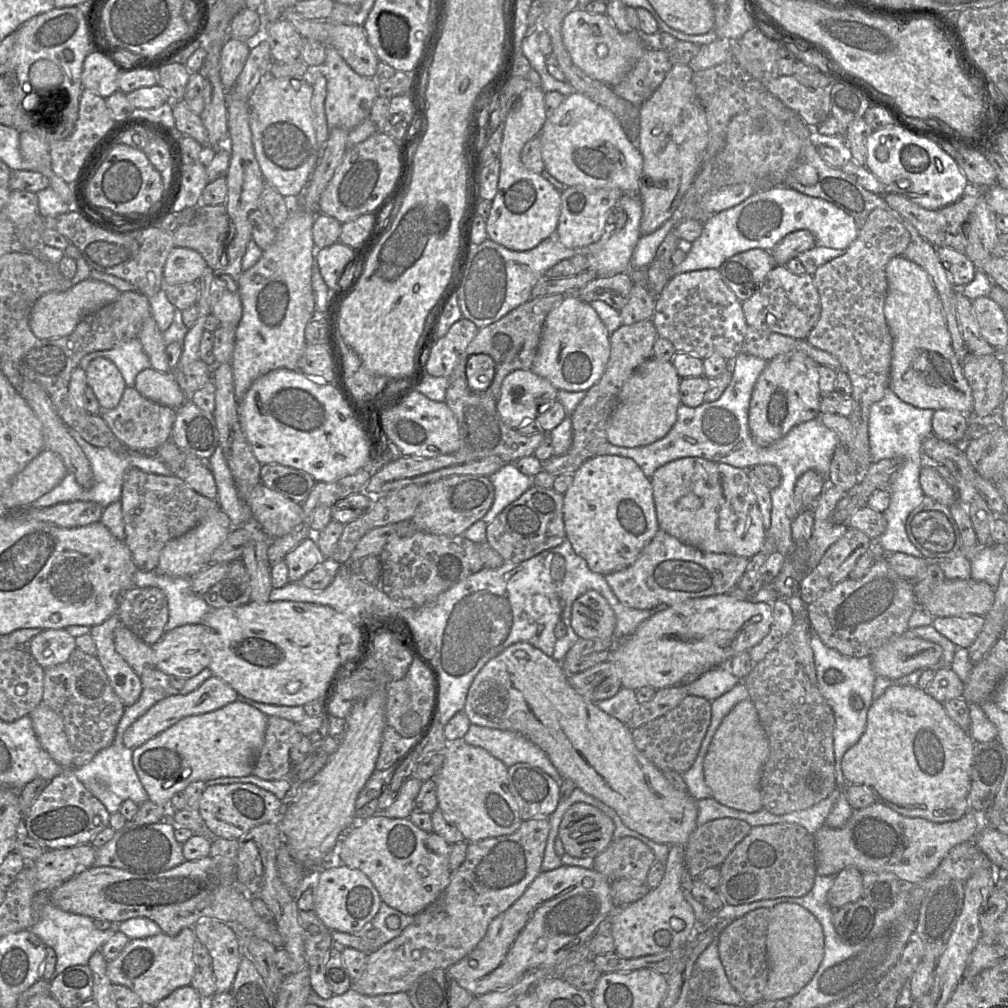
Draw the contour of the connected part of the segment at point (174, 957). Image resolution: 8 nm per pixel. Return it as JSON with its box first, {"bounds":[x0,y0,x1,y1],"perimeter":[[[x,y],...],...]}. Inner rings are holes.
{"bounds":[107,927,197,1006],"perimeter":[[[194,927],[184,928],[174,937],[161,933],[148,938],[130,940],[119,956],[108,962],[107,976],[113,984],[126,986],[135,992],[144,1006],[155,1006],[157,1002],[169,996],[176,989],[191,985],[197,968],[193,958],[196,940]]]}

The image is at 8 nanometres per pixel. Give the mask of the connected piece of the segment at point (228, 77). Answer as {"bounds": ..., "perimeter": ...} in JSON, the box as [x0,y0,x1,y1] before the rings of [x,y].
{"bounds":[220,38,250,91],"perimeter":[[[228,38],[220,52],[220,78],[225,91],[231,91],[242,72],[250,49],[246,41]]]}

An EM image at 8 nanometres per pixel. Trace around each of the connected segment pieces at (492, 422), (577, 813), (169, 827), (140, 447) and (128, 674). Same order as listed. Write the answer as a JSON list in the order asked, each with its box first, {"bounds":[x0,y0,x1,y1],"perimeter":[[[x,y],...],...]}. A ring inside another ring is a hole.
[{"bounds":[445,385,545,463],"perimeter":[[[449,385],[446,390],[445,403],[454,413],[460,431],[460,448],[456,453],[461,455],[484,458],[487,456],[499,456],[506,463],[514,463],[518,459],[531,456],[542,443],[545,432],[539,432],[531,436],[518,433],[516,429],[507,426],[500,418],[496,408],[497,399],[491,392],[472,392],[466,394],[463,391]]]},{"bounds":[558,802,613,858],"perimeter":[[[577,802],[565,812],[558,837],[566,853],[576,858],[595,858],[613,841],[613,820],[600,809]]]},{"bounds":[94,807,186,875],"perimeter":[[[169,807],[169,815],[165,820],[149,825],[138,826],[126,822],[119,831],[115,831],[113,838],[103,846],[96,849],[94,867],[109,866],[139,874],[152,875],[170,870],[186,859],[182,853],[182,845],[175,839],[175,825],[171,822],[175,812]]]},{"bounds":[100,387,176,452],"perimeter":[[[126,387],[118,405],[111,410],[101,410],[100,416],[129,450],[154,452],[171,439],[176,409],[153,402],[142,396],[135,388]]]},{"bounds":[90,612,143,708],"perimeter":[[[115,612],[102,624],[91,627],[90,635],[96,645],[96,657],[111,687],[126,708],[137,702],[143,687],[139,675],[116,651],[114,630],[120,624],[122,624],[120,617]]]}]

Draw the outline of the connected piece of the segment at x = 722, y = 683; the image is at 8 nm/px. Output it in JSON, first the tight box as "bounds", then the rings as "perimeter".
{"bounds":[684,667,740,702],"perimeter":[[[715,667],[684,685],[690,695],[703,697],[712,702],[730,691],[739,682],[740,680],[727,669]]]}

